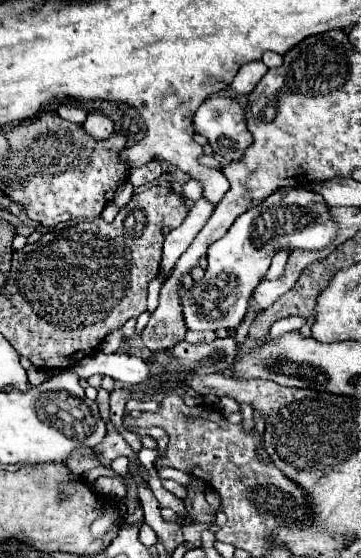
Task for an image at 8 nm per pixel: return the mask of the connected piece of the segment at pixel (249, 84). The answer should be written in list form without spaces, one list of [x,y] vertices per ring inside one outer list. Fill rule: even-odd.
[[[253,61],[253,63],[247,63],[239,69],[239,73],[235,75],[235,79],[229,83],[229,89],[239,93],[239,95],[247,95],[253,91],[255,83],[267,73],[267,67],[261,63],[261,61]]]

